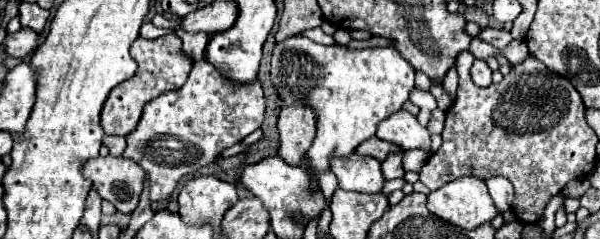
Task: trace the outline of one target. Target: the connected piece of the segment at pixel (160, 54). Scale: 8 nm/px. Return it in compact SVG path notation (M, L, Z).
M175 33L153 39L153 41L137 37L131 45L131 57L139 65L137 73L131 79L127 79L125 83L117 85L117 89L113 89L109 93L109 97L103 105L103 111L101 111L101 127L107 135L123 135L123 137L129 135L137 127L143 107L149 101L153 101L155 97L159 97L161 93L179 89L185 83L185 79L193 67L193 59L187 53L183 53L181 39Z

